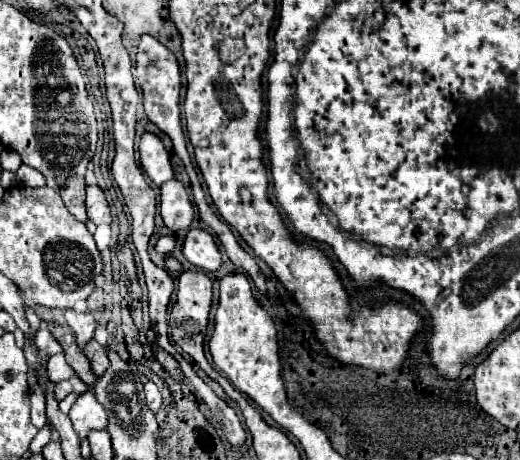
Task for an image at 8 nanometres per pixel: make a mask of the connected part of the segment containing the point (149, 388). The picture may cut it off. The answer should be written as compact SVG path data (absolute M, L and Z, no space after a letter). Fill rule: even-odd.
M146 382L146 384L144 384L144 394L146 394L146 404L148 404L148 408L150 408L152 412L158 412L158 408L160 408L160 404L162 404L162 396L160 396L156 384L154 384L154 382Z

